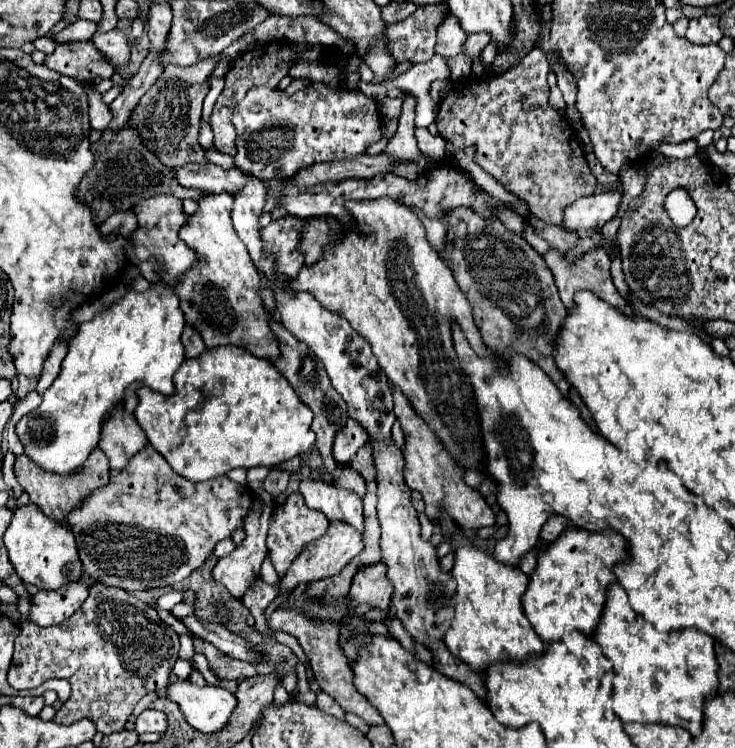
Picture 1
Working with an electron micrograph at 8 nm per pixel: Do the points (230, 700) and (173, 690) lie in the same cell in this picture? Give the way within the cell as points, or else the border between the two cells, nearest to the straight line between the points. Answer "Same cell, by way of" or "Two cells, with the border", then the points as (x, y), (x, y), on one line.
Same cell, by way of (225, 706), (180, 690)

